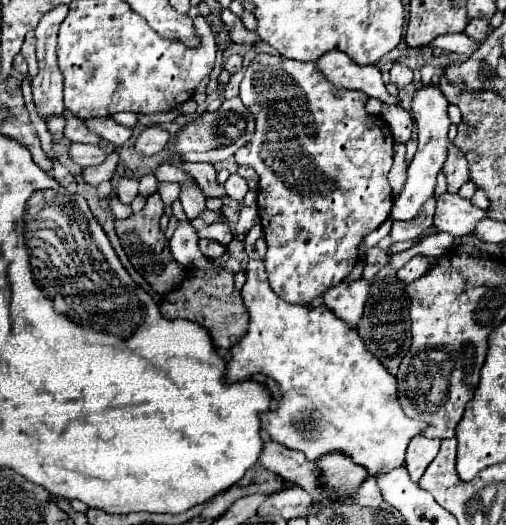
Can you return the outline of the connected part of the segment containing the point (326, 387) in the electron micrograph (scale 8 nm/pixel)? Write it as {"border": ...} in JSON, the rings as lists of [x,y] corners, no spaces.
{"border":[[[249,260],[247,264],[247,282],[241,288],[243,302],[249,310],[249,330],[247,334],[231,348],[231,362],[227,362],[227,380],[237,382],[245,380],[251,374],[267,374],[275,382],[279,382],[283,390],[283,400],[279,408],[267,414],[261,414],[261,426],[269,432],[269,436],[291,448],[303,452],[311,462],[315,462],[321,454],[339,450],[353,458],[353,462],[365,466],[369,474],[387,472],[405,462],[405,450],[413,436],[421,434],[425,422],[413,420],[403,414],[397,402],[397,380],[391,376],[381,362],[365,348],[357,330],[349,328],[341,322],[333,310],[327,306],[303,306],[289,304],[279,298],[267,280],[263,260]]]}

